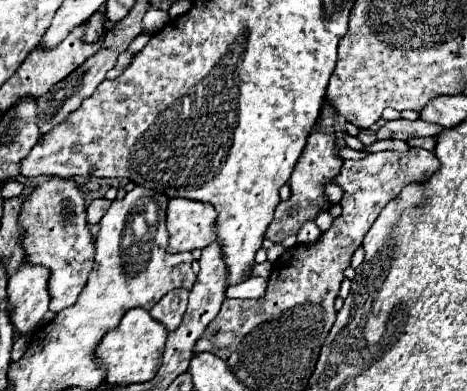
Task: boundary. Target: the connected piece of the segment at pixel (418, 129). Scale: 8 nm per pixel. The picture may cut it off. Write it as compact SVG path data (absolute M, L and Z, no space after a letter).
M396 119L396 121L386 121L384 127L378 129L376 137L378 139L410 139L410 137L426 137L426 135L438 135L444 127L436 123L426 123L422 119L416 121L406 121L406 119Z

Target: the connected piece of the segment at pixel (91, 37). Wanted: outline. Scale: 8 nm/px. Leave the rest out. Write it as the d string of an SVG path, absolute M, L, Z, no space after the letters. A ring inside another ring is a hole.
M98 11L98 13L94 13L90 17L90 25L84 31L84 41L88 41L88 43L96 41L96 37L102 33L102 29L104 29L104 15Z

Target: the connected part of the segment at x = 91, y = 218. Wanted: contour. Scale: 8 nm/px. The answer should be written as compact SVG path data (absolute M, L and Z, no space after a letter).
M94 199L90 205L88 205L88 209L86 209L86 213L88 213L88 223L98 223L100 221L100 217L104 215L104 211L108 209L108 205L110 205L110 201L108 199Z

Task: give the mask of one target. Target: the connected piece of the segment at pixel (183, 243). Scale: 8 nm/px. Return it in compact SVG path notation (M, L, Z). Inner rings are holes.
M170 199L166 209L166 229L170 235L166 251L182 253L204 249L216 239L216 233L212 233L212 221L216 221L216 209L212 209L212 205L188 199Z

